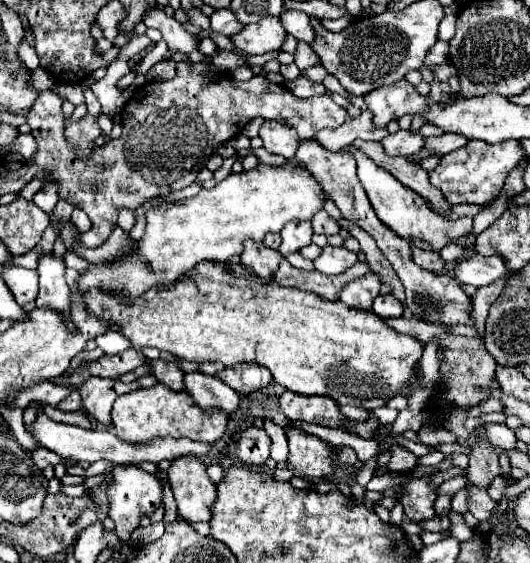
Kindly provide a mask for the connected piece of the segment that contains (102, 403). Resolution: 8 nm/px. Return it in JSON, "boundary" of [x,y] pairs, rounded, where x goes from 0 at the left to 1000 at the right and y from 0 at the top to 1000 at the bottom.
{"boundary":[[[172,670],[164,673],[149,698],[157,709],[157,723],[168,737],[175,737],[187,751],[206,755],[209,751],[209,723],[217,709],[232,698],[243,698],[251,691],[262,691],[262,680],[228,680],[221,673],[191,673],[191,670]]]}

